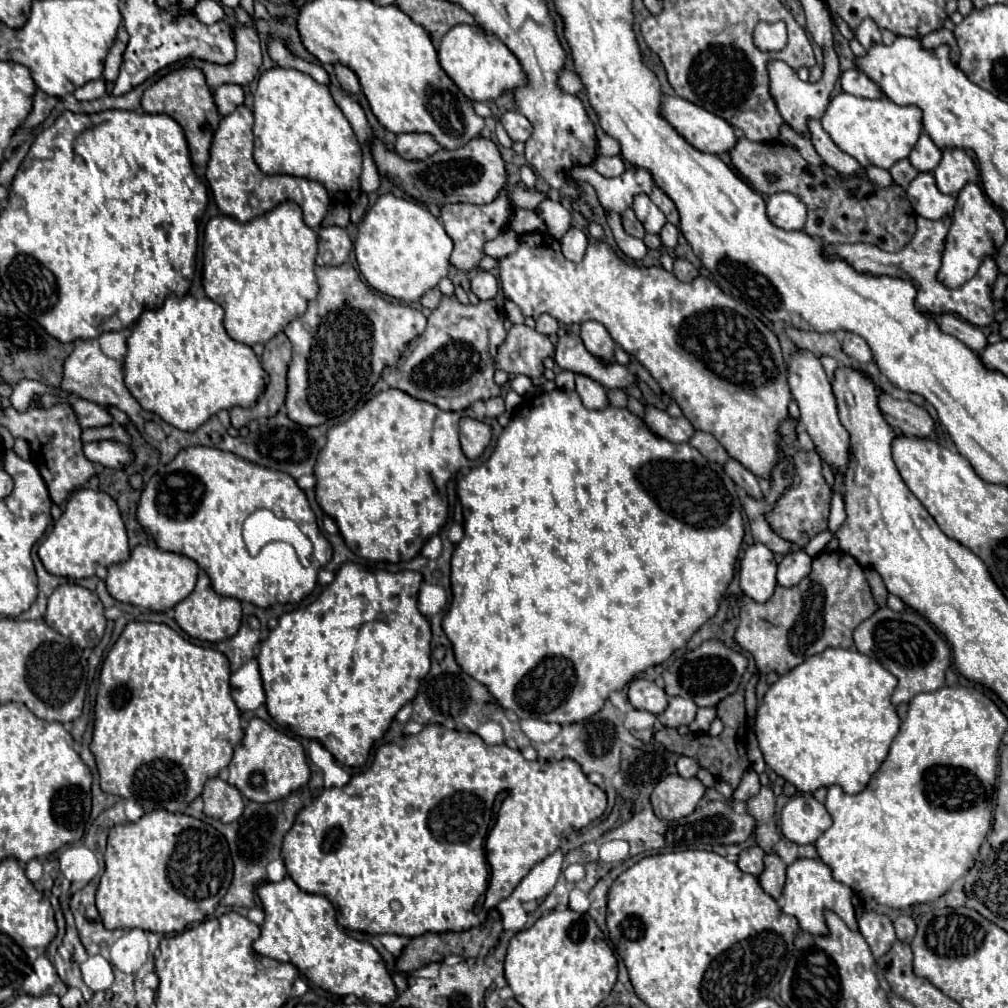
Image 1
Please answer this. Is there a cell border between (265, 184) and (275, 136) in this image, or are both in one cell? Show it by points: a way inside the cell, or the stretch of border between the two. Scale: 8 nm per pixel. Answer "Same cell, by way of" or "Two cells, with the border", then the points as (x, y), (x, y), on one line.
Two cells, with the border (253, 110), (253, 158), (258, 167), (264, 173), (270, 175), (295, 175), (296, 177), (321, 181), (326, 186), (332, 203)

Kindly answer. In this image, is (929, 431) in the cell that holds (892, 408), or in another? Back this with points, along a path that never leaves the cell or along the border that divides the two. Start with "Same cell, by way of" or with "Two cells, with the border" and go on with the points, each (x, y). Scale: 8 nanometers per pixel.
Same cell, by way of (912, 418)

